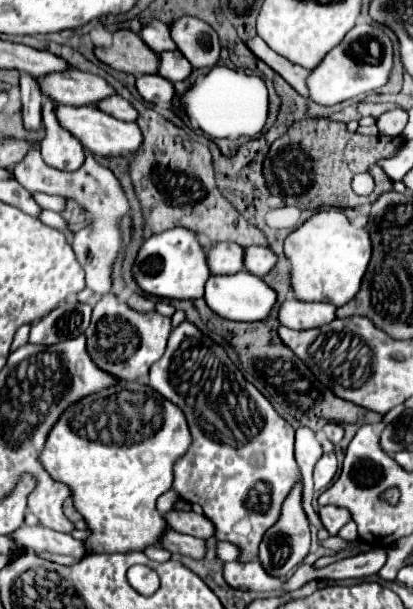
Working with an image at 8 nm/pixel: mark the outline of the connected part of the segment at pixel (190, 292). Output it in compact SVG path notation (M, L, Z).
M179 228L147 238L137 252L137 258L131 266L131 274L137 286L145 294L167 298L167 300L203 298L205 282L211 276L205 262L205 250L197 242L197 236L189 234L189 230L179 230Z

